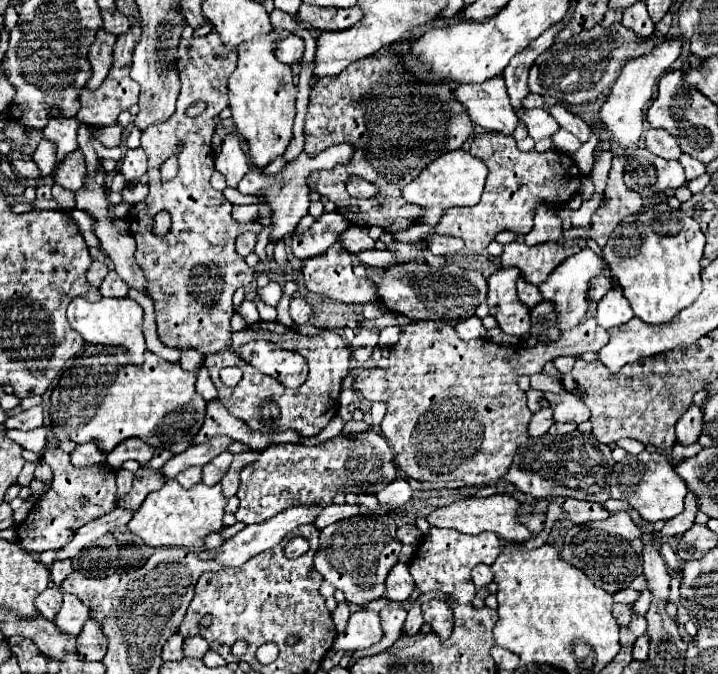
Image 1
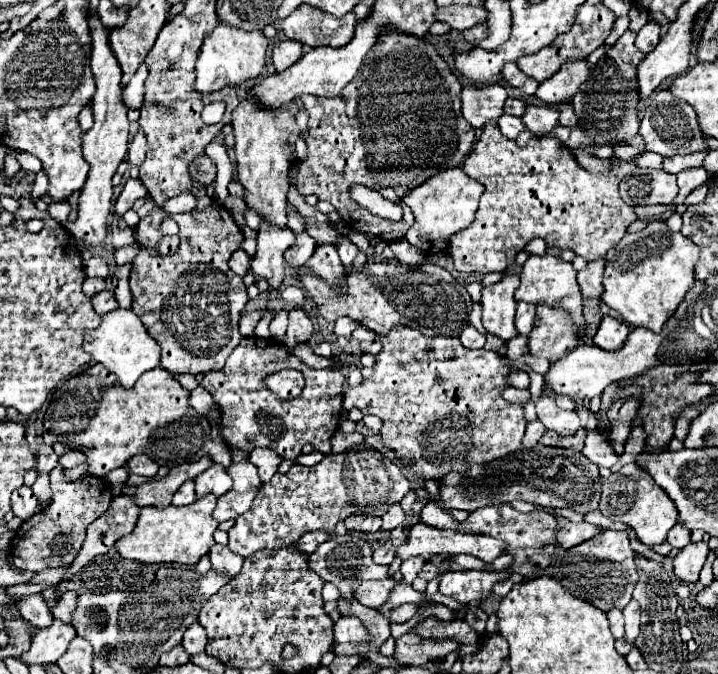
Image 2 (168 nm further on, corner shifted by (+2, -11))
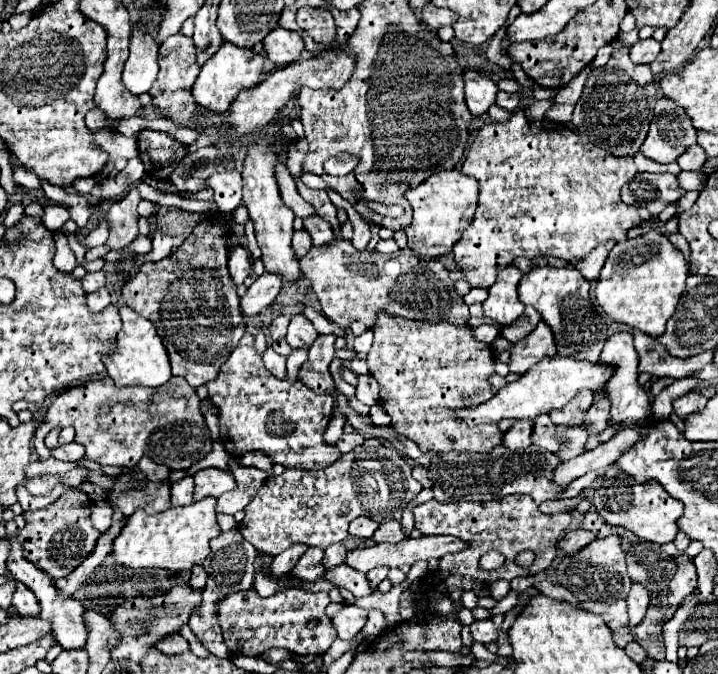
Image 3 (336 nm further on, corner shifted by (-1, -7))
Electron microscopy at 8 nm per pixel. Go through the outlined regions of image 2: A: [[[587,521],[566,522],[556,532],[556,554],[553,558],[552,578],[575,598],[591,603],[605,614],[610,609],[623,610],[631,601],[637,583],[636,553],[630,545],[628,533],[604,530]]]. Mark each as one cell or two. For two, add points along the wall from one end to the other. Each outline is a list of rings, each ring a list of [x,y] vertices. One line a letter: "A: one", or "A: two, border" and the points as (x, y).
A: two, border (602, 531), (578, 545), (571, 546), (568, 549), (559, 549)

